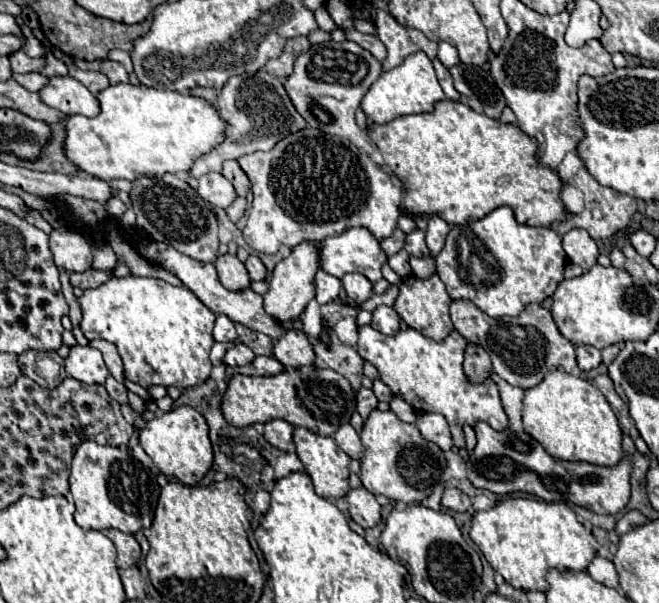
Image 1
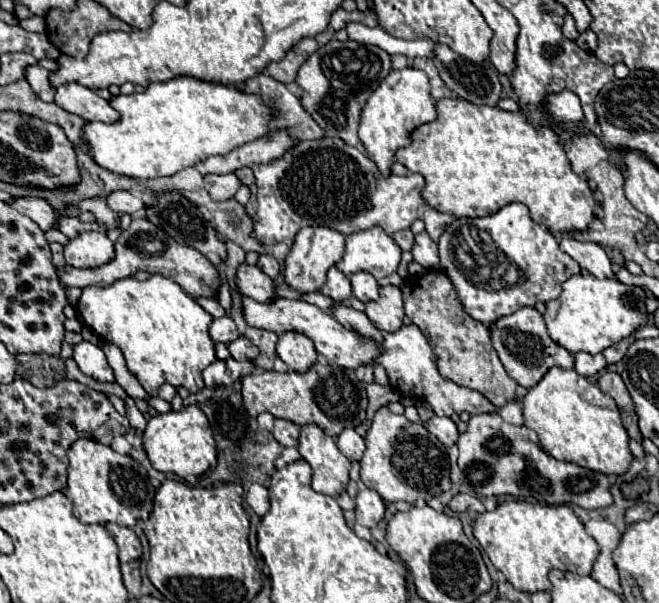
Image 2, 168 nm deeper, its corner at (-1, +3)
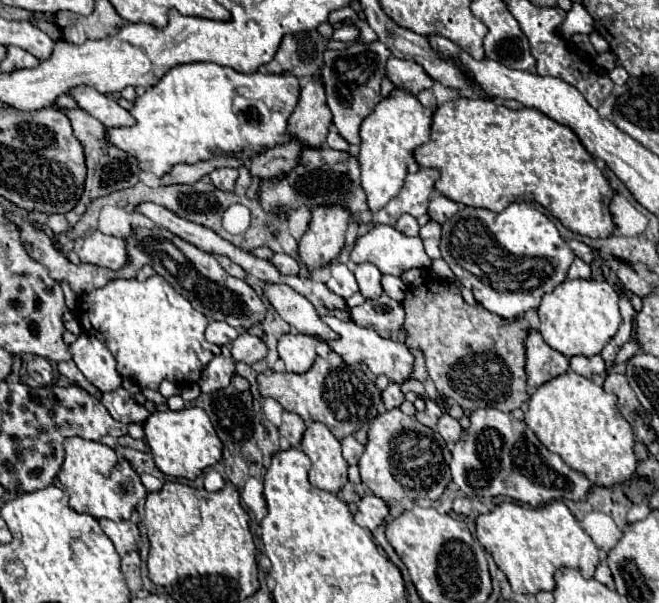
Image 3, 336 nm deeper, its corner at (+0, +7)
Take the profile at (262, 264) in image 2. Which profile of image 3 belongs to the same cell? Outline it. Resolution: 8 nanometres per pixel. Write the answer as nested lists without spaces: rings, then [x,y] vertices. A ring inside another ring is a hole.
[[[274,253],[274,257],[270,259],[270,263],[284,275],[298,275],[300,273],[300,265],[296,259],[292,259],[286,253]]]

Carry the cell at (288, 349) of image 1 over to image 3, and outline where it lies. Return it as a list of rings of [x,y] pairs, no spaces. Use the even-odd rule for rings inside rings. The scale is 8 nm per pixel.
[[[286,333],[278,341],[280,359],[290,373],[306,373],[316,361],[316,339],[302,333]]]

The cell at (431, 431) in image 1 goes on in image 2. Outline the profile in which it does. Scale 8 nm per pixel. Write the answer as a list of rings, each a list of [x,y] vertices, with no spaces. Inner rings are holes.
[[[433,415],[429,421],[427,421],[427,431],[433,433],[443,445],[451,447],[457,443],[459,439],[459,431],[457,431],[457,425],[449,419],[449,417],[437,417]]]

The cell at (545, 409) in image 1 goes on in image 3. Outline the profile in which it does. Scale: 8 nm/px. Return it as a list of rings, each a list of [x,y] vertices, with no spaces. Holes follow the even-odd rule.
[[[572,369],[536,389],[528,399],[524,423],[548,451],[560,455],[568,467],[586,475],[592,485],[620,485],[636,471],[638,457],[634,453],[634,433],[618,413],[616,397]]]

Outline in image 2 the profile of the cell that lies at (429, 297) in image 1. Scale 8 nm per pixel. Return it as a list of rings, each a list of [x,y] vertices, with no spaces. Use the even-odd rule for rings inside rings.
[[[431,269],[425,275],[411,279],[411,285],[403,283],[401,289],[403,289],[403,297],[405,297],[405,313],[429,339],[429,343],[439,359],[437,361],[439,373],[445,379],[479,391],[497,409],[503,407],[509,399],[515,399],[517,383],[507,375],[507,371],[503,369],[503,365],[495,353],[491,339],[489,339],[489,327],[471,319],[461,309],[461,305],[455,299],[453,285],[443,271]]]

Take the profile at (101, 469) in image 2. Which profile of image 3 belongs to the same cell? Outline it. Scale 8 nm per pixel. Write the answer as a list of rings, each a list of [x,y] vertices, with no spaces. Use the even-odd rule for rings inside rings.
[[[68,437],[64,441],[64,451],[66,457],[60,467],[58,479],[64,491],[68,491],[70,495],[68,505],[78,513],[88,513],[96,519],[106,517],[116,523],[130,519],[136,503],[146,497],[146,489],[130,463],[124,457],[118,457],[108,445],[98,441],[86,441],[80,437]]]

